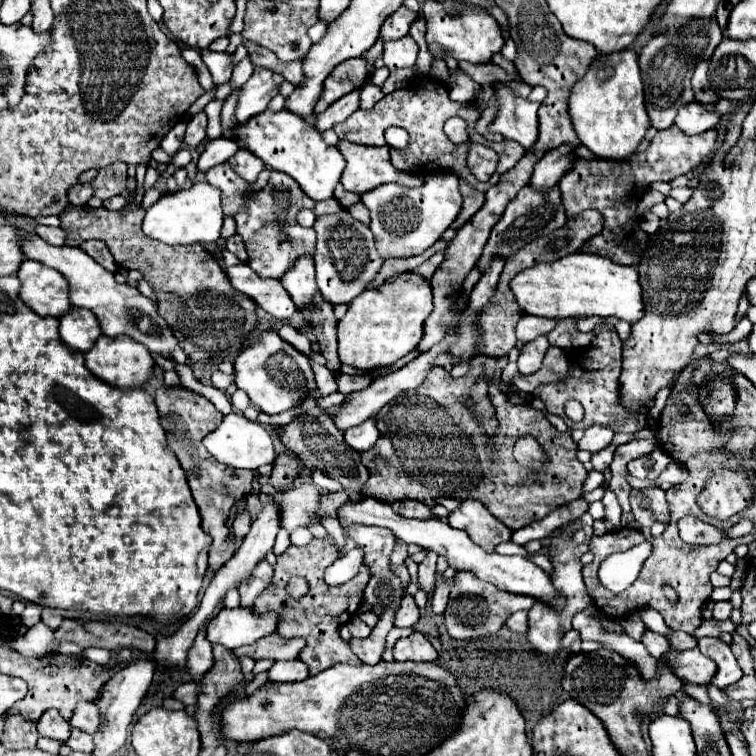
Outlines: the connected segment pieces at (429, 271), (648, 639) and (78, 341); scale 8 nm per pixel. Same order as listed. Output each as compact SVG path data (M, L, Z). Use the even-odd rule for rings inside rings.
M435 253L435 255L431 255L423 265L419 265L417 269L415 269L415 273L419 273L419 275L425 275L425 279L431 279L431 275L435 273L435 269L437 269L437 265L443 261L443 253Z
M645 631L645 635L643 635L641 641L645 643L647 651L649 651L653 657L657 657L657 659L659 659L667 649L669 649L669 641L667 641L665 637L653 633L653 631Z
M71 307L69 315L63 315L63 317L61 317L59 335L61 335L61 339L63 339L69 347L85 353L85 351L89 351L89 349L95 345L95 341L99 339L99 335L101 335L101 325L97 323L97 317L95 317L89 309Z

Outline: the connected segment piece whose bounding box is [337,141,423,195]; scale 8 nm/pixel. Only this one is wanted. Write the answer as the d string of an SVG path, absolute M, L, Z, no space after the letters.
M339 141L337 149L347 159L347 167L341 175L341 185L357 195L379 187L381 183L399 183L405 187L419 187L423 179L405 171L397 171L389 163L389 147L369 147L349 141Z

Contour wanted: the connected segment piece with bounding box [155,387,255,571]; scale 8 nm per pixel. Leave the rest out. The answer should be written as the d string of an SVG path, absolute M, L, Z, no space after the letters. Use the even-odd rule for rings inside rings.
M161 387L155 395L155 403L157 403L159 415L161 415L161 425L165 425L165 429L167 429L165 431L167 445L177 455L181 467L187 473L187 481L189 481L193 499L199 507L201 519L203 519L203 523L201 523L203 531L207 535L211 535L211 539L213 539L211 549L209 549L209 567L213 571L217 571L217 567L221 567L221 563L225 563L225 559L229 559L229 555L233 555L233 551L235 551L235 545L229 539L231 529L227 525L227 521L231 517L231 507L235 505L235 501L243 499L251 491L255 473L223 465L205 451L201 439L203 439L203 435L213 431L217 427L217 423L221 423L223 415L203 395L197 395L185 387L171 387L171 389Z

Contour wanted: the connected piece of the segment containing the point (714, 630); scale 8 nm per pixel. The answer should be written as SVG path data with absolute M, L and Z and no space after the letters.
M730 618L727 619L727 621L709 619L709 621L705 621L693 635L695 635L697 639L701 639L701 637L719 637L723 631L727 631L727 633L733 633L733 631L735 631L735 623L733 623Z

